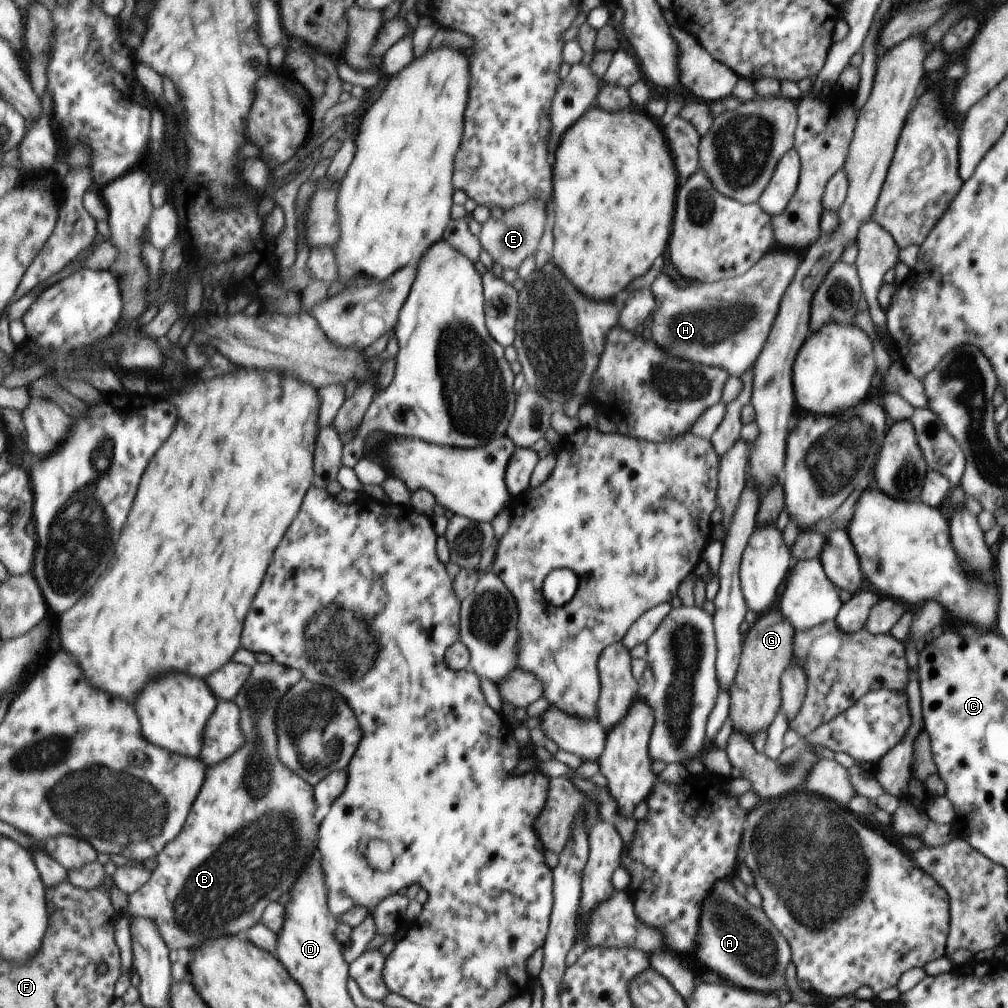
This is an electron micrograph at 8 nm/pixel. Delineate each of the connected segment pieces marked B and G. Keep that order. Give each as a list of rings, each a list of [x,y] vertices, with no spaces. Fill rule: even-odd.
[[[273,660],[264,664],[256,663],[252,667],[249,680],[234,698],[235,704],[242,710],[241,728],[247,736],[247,746],[237,750],[227,760],[207,767],[206,782],[183,832],[157,857],[158,865],[143,888],[129,895],[127,913],[132,917],[143,916],[153,920],[170,950],[199,948],[207,940],[247,932],[251,926],[261,922],[261,914],[271,902],[277,902],[283,894],[293,890],[307,862],[319,854],[321,824],[315,822],[319,806],[315,802],[314,787],[281,762],[278,750],[278,708],[285,694],[304,677],[303,672]],[[261,784],[265,784],[263,790],[269,792],[269,828],[265,828],[263,814],[249,814],[251,804],[259,798],[257,792],[261,790]]]
[[[771,606],[769,612],[758,616],[752,625],[743,635],[737,670],[728,690],[731,728],[749,736],[750,742],[757,732],[767,730],[780,710],[780,676],[793,657],[795,631],[778,606]]]

